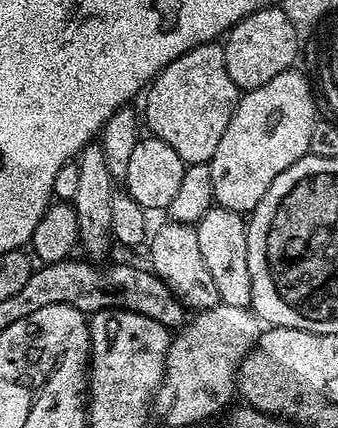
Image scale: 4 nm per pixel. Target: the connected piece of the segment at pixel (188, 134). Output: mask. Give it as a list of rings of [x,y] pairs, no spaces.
[[[222,43],[196,45],[172,60],[146,88],[144,127],[153,138],[168,141],[187,165],[209,163],[239,98],[240,89],[228,77],[228,65],[224,65]]]

